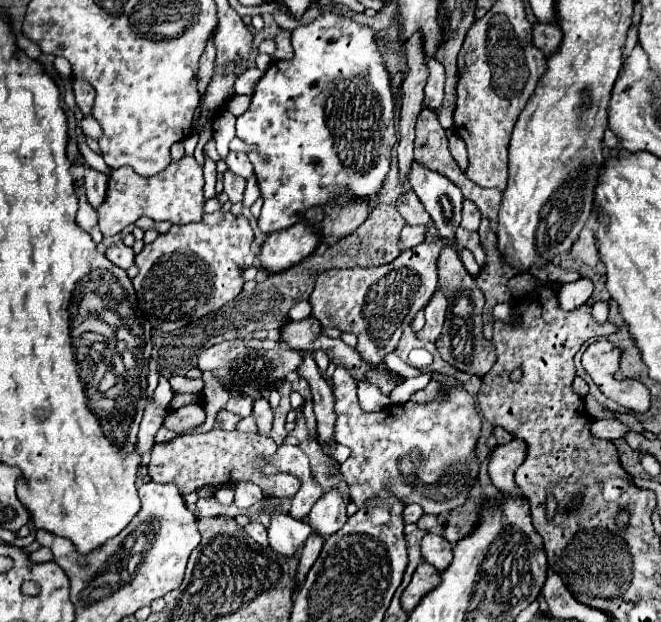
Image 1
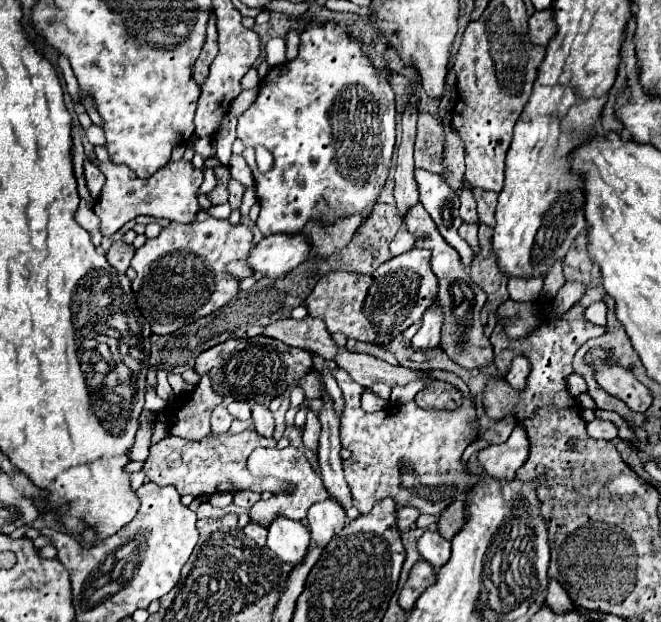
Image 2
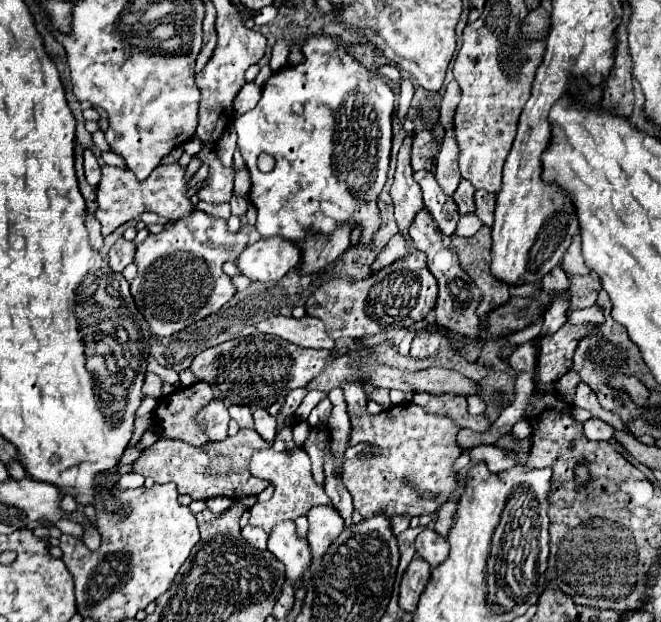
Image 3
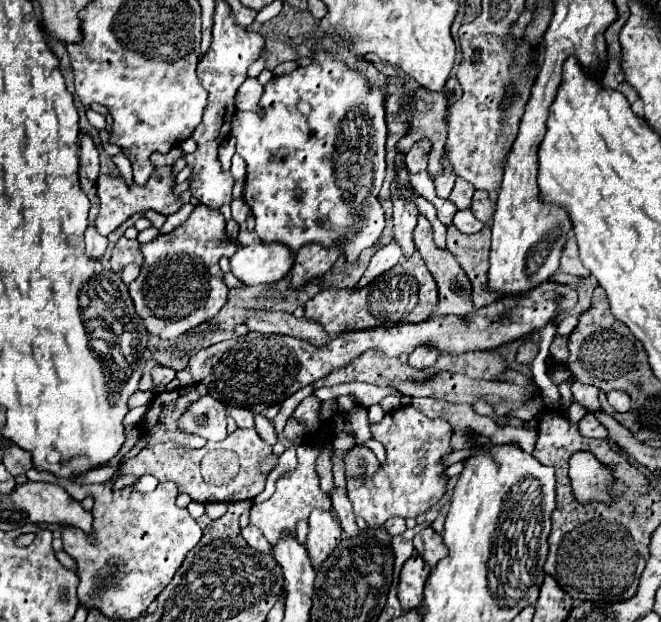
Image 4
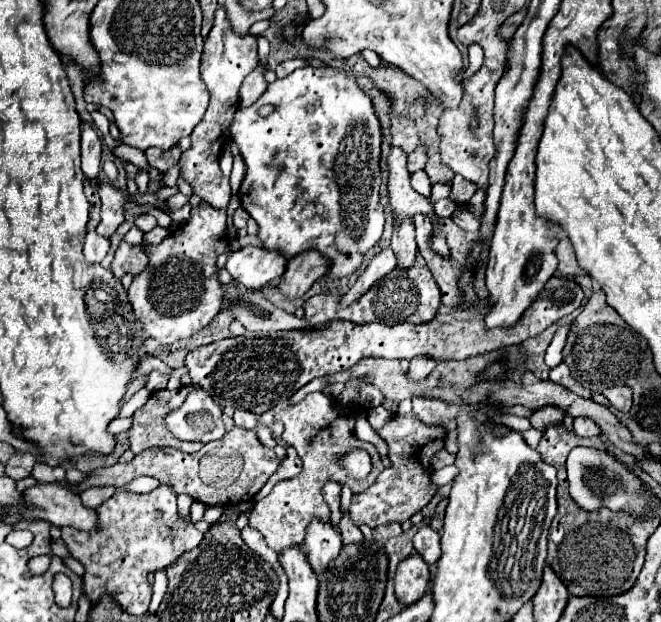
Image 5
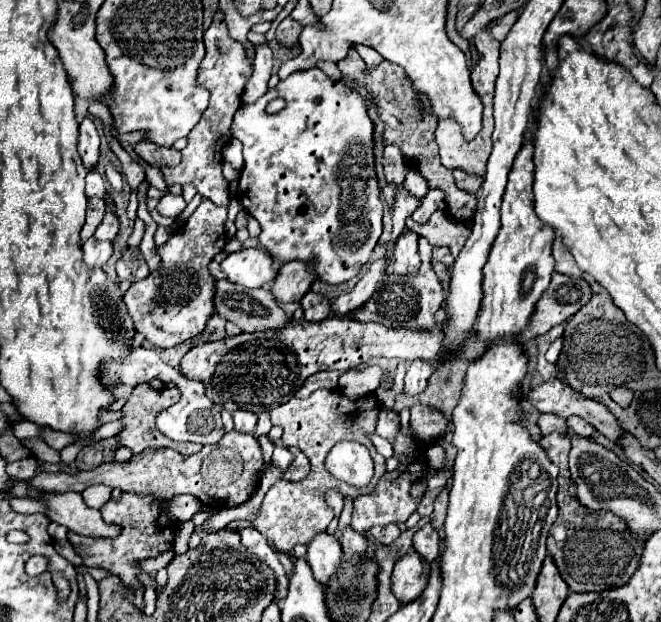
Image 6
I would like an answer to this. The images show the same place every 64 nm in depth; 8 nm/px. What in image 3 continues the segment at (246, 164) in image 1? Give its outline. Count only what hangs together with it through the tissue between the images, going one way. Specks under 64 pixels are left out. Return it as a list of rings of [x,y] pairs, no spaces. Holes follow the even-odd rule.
[[[242,170],[242,172],[236,172],[236,180],[234,180],[234,194],[246,196],[250,186],[251,181],[248,180],[248,172],[246,172],[246,170]]]

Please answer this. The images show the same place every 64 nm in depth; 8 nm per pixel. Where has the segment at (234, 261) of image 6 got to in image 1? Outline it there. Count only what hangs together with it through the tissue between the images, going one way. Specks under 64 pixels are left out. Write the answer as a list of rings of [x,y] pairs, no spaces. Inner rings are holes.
[[[300,222],[296,224],[296,228],[268,234],[256,256],[256,264],[270,274],[284,272],[300,264],[308,254],[312,254],[318,242],[320,234],[310,224]]]

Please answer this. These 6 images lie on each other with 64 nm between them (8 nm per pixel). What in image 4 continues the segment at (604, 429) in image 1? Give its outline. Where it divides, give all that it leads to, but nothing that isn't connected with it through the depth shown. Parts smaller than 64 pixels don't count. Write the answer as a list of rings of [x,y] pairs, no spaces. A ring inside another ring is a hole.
[[[586,412],[584,418],[578,422],[578,430],[586,438],[606,438],[608,436],[606,428],[590,412]]]

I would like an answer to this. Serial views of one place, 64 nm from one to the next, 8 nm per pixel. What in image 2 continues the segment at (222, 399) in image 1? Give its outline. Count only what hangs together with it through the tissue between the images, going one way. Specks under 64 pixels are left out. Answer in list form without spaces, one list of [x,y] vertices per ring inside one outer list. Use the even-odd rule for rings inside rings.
[[[202,376],[194,392],[182,396],[180,402],[170,410],[170,434],[192,442],[204,440],[210,434],[210,412],[220,402],[222,396],[212,390],[208,376]]]

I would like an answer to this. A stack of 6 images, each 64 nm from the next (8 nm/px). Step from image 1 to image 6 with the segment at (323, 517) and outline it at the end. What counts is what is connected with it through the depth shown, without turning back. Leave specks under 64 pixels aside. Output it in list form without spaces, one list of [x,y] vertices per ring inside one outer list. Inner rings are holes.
[[[322,532],[320,536],[316,536],[316,540],[312,540],[312,546],[308,546],[306,558],[314,572],[314,578],[320,584],[328,586],[340,568],[342,546],[334,536]]]

